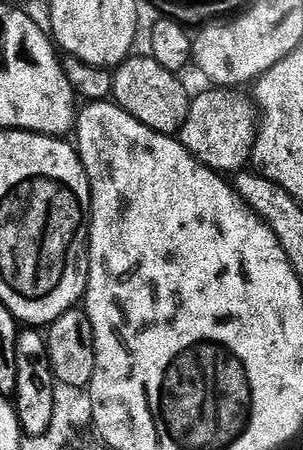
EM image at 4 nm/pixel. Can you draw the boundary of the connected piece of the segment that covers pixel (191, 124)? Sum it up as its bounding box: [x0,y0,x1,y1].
[181,86,257,173]

